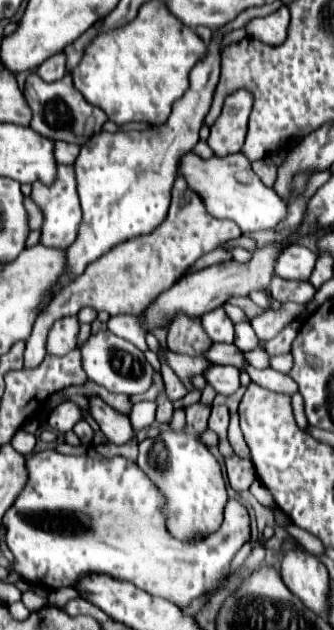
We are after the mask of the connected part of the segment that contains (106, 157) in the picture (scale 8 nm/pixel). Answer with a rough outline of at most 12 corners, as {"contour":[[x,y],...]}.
{"contour":[[223,33],[167,123],[97,133],[75,173],[83,223],[69,273],[167,217],[197,145]]}

